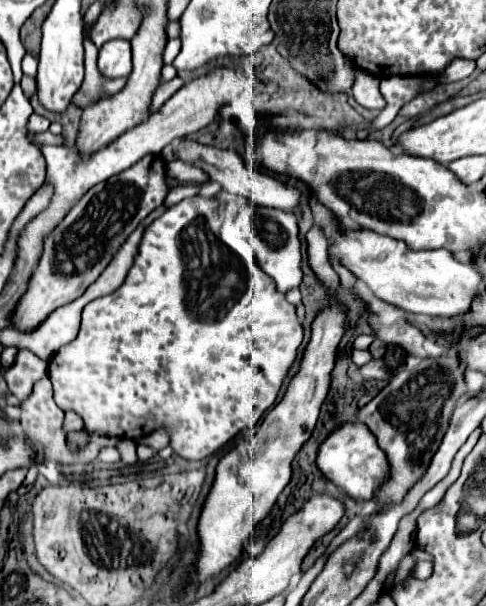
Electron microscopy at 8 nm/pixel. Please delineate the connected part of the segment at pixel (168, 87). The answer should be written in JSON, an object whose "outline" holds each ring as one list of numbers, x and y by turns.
{"outline":[[176,76,176,78,170,80,170,82,162,82,162,84,156,88,156,92,152,94,152,100,150,100,150,114,156,112,156,110,160,110,160,106,162,106,182,84,184,84,184,82,182,82,180,76]]}

